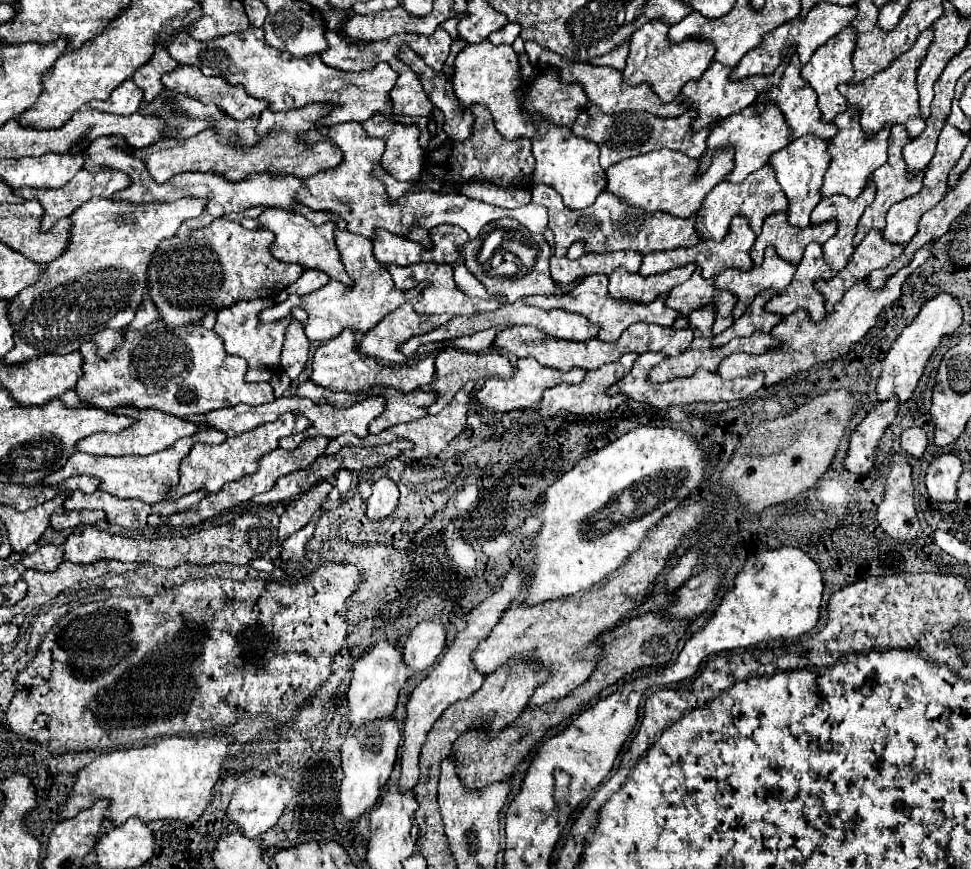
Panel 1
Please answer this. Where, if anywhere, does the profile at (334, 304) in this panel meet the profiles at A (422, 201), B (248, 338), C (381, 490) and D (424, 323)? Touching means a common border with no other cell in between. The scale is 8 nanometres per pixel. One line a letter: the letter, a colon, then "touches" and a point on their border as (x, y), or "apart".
A: touches (359, 234)
B: touches (270, 321)
C: apart
D: touches (382, 319)

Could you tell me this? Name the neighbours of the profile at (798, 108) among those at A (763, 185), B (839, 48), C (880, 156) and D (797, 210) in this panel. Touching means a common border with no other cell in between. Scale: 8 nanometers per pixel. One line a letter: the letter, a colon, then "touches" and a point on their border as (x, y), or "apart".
A: apart
B: touches (816, 95)
C: touches (838, 128)
D: touches (812, 134)

